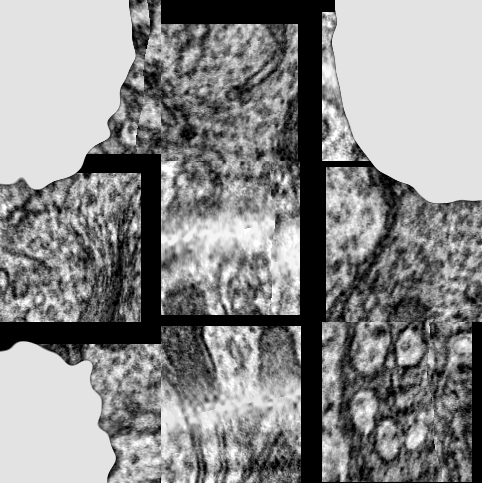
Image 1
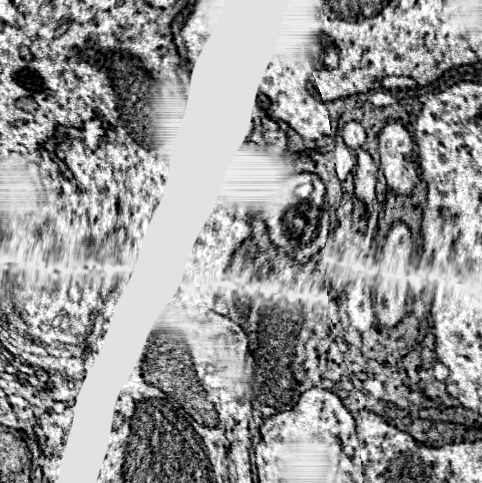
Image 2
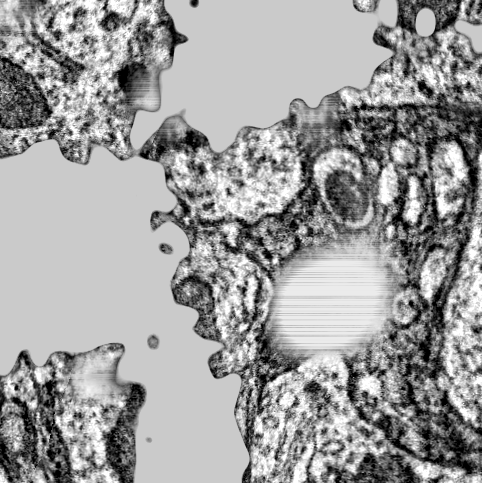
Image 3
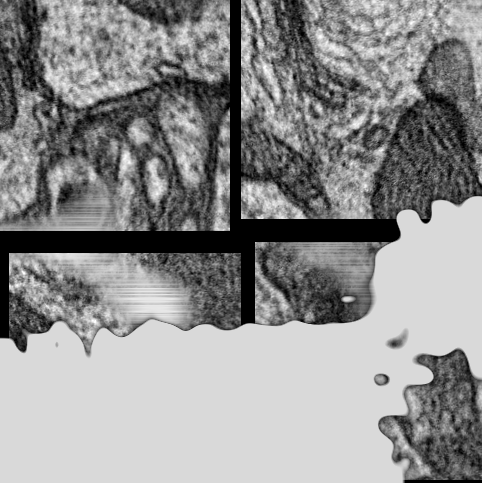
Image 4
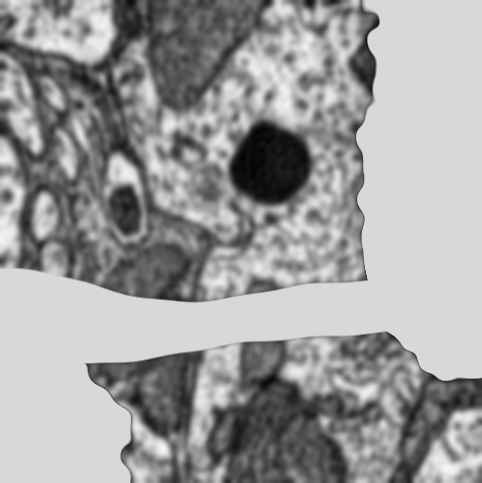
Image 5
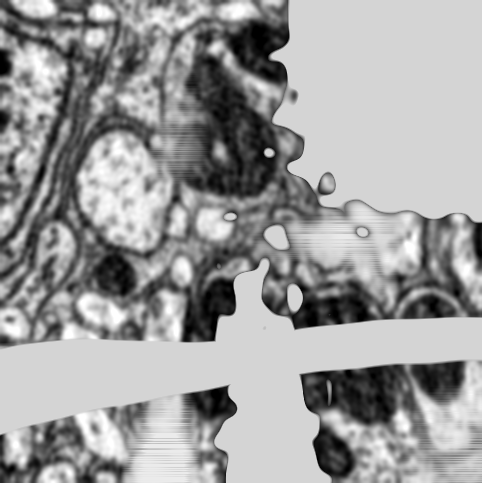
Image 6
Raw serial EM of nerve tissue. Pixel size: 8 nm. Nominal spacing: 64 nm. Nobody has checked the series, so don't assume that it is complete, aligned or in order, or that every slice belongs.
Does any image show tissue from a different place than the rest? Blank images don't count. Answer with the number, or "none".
6

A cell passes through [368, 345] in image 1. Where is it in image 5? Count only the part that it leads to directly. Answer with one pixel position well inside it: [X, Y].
[6, 84]

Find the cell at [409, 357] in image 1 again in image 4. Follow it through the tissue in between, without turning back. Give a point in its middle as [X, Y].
[156, 176]

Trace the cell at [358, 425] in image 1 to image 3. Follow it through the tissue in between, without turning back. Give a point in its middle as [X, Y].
[433, 271]

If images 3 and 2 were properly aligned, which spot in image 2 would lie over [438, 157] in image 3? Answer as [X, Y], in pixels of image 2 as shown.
[382, 130]

